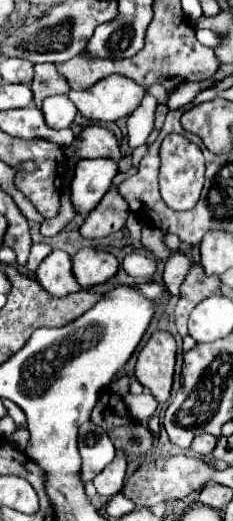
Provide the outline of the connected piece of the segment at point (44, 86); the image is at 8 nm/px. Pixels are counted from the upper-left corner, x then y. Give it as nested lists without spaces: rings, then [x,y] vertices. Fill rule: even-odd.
[[[36,64],[34,66],[34,80],[32,80],[32,92],[34,92],[34,104],[36,108],[42,108],[42,100],[54,94],[66,94],[70,90],[68,82],[58,74],[54,64]]]

